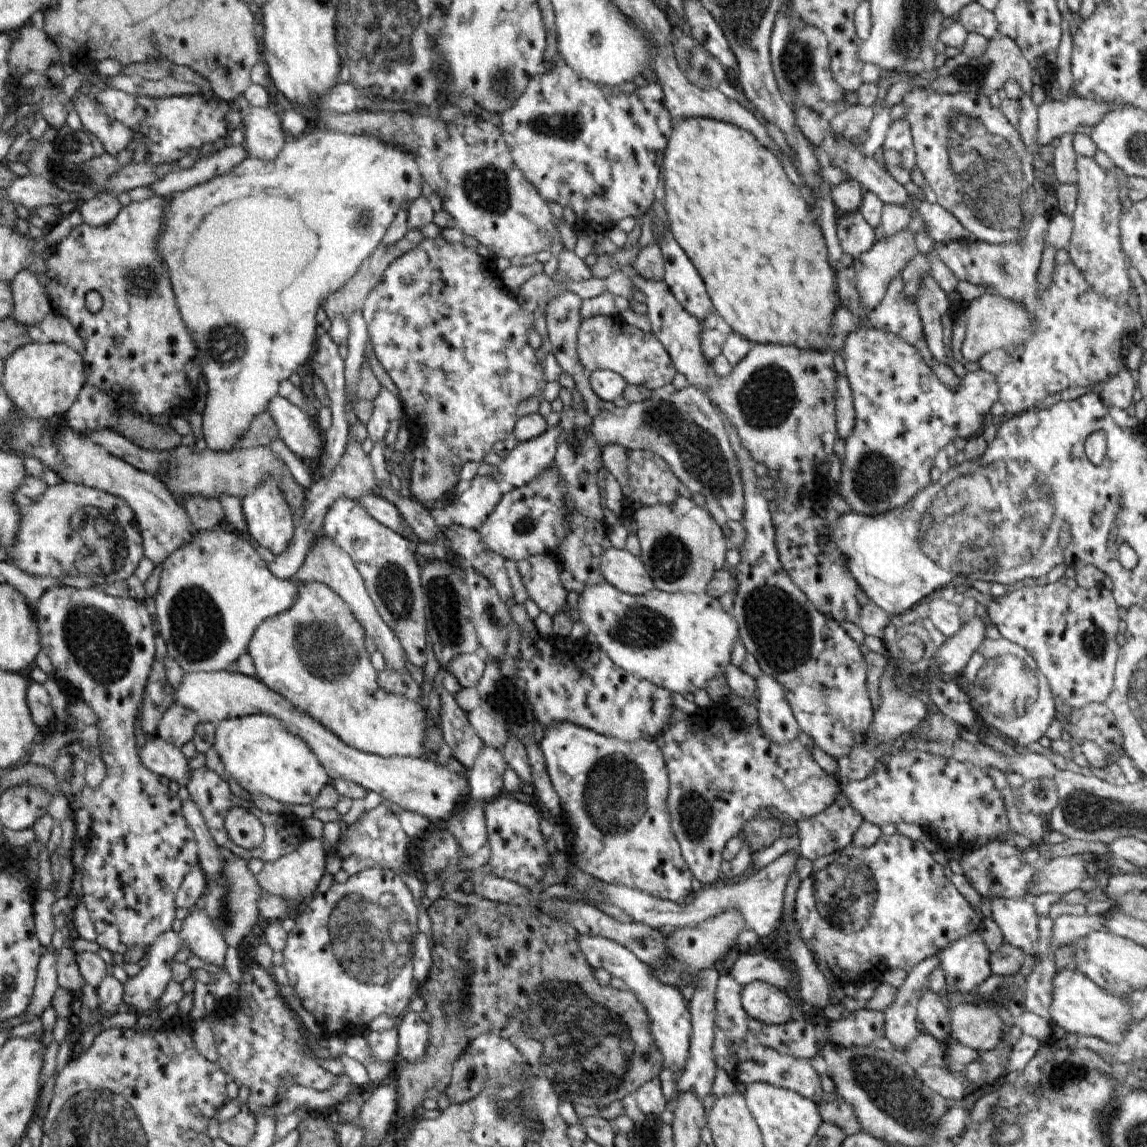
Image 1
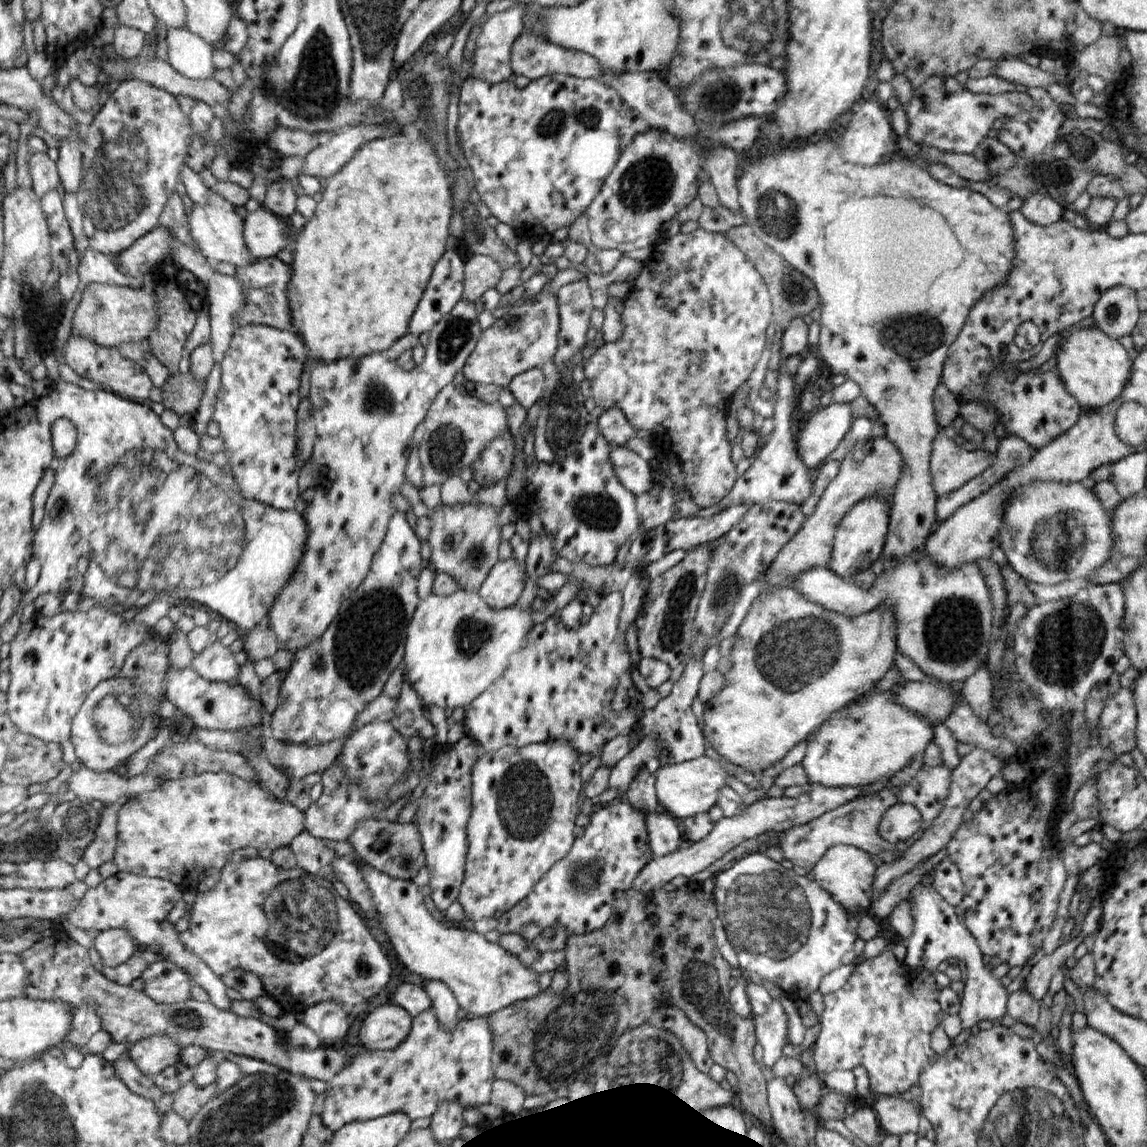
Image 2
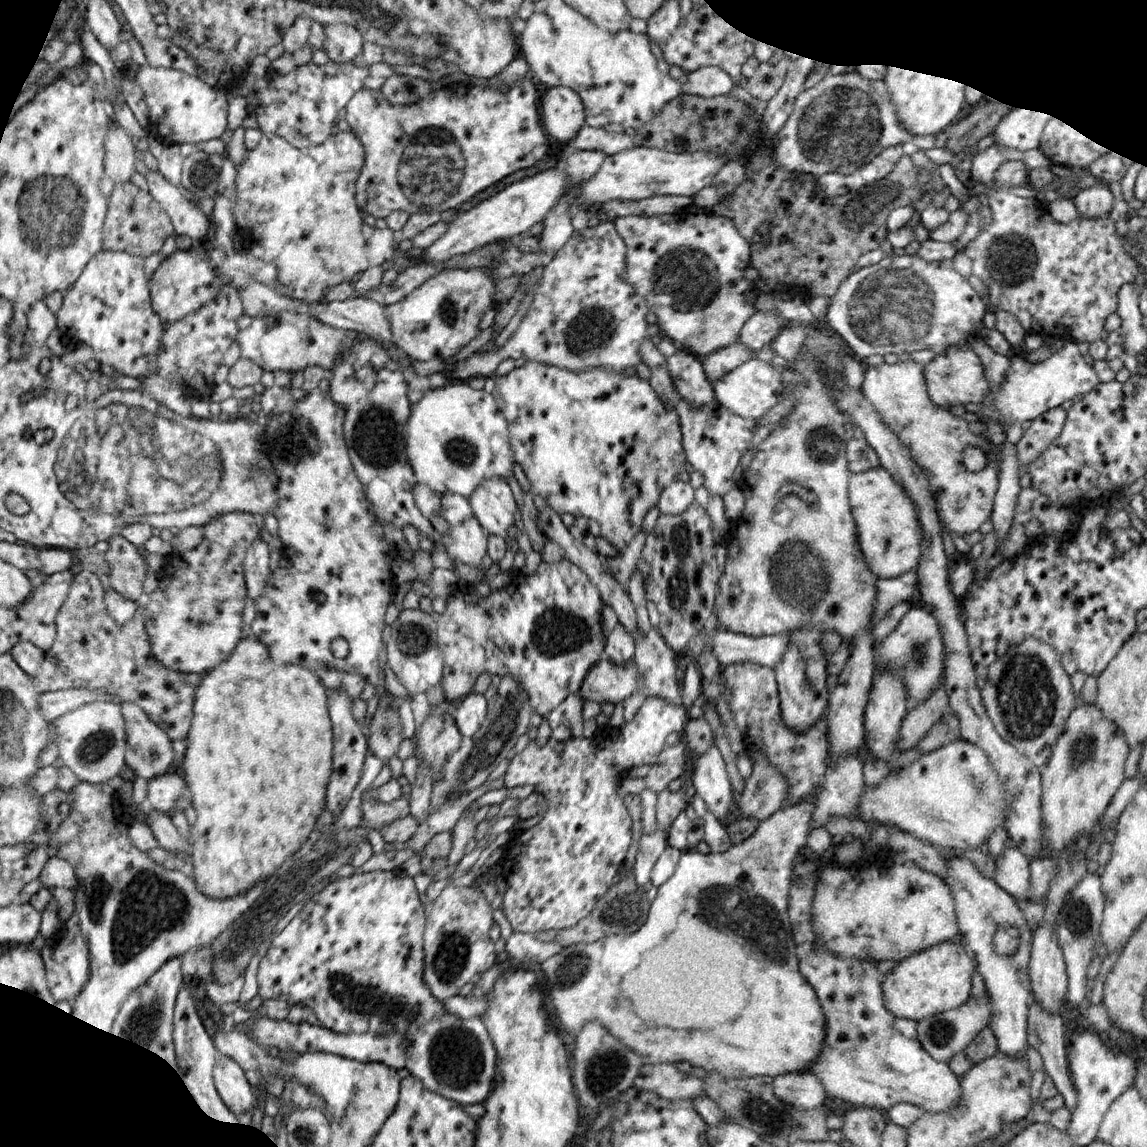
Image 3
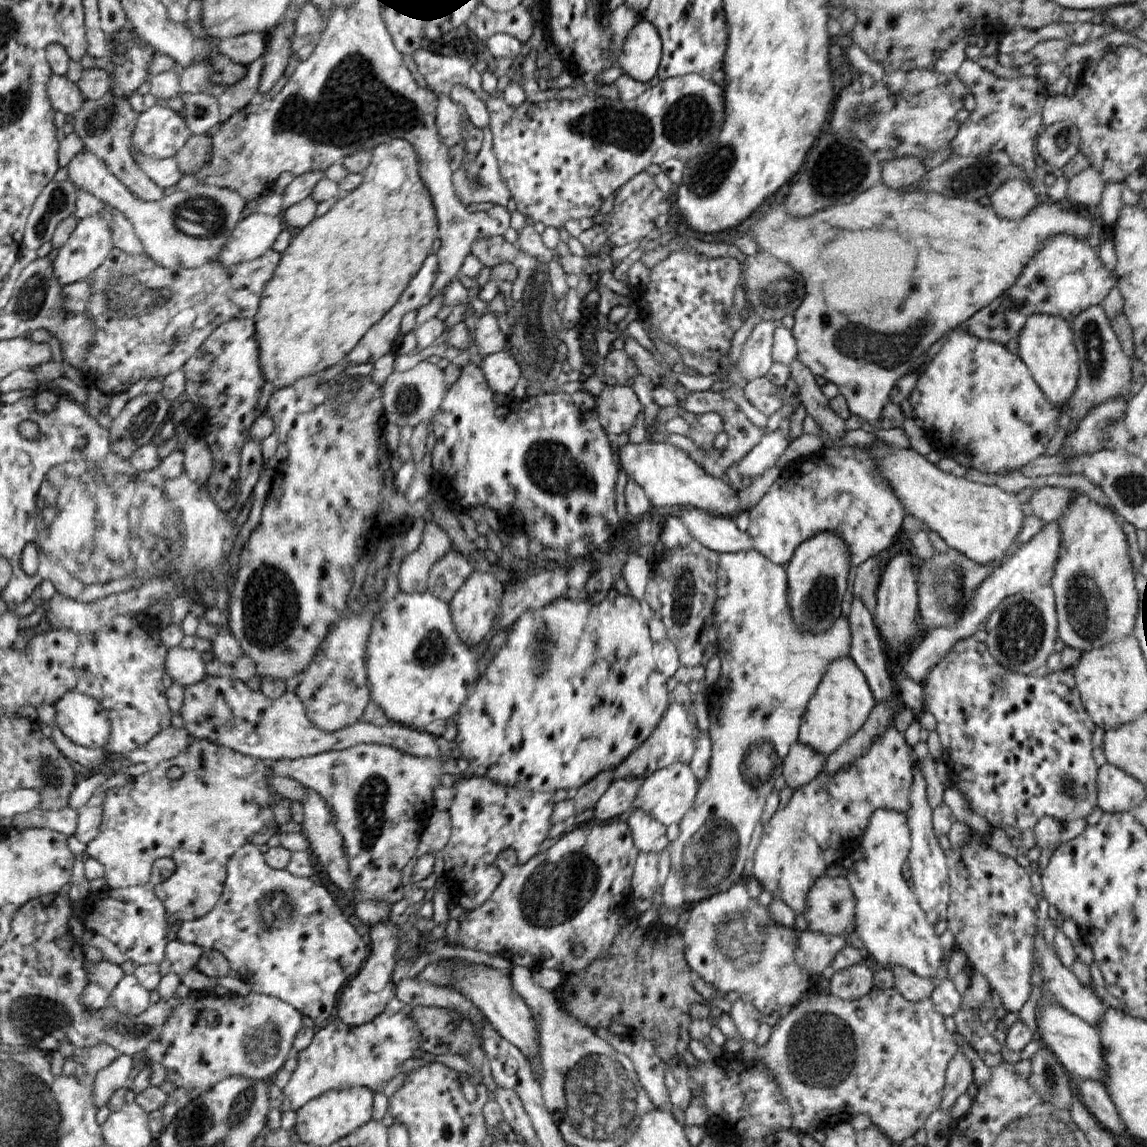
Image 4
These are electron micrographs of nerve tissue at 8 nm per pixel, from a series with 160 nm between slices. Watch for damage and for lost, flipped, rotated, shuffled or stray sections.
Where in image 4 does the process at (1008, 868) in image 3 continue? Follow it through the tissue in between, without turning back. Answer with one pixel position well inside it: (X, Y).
(1050, 503)

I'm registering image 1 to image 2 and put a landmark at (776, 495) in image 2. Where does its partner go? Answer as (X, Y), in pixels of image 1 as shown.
(364, 499)

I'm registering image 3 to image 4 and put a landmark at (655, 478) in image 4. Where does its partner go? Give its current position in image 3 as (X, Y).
(621, 667)

